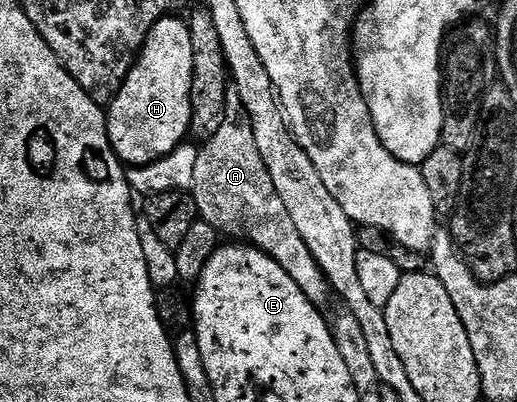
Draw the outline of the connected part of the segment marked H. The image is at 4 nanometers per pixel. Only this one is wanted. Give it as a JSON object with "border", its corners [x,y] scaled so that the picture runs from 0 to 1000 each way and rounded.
{"border":[[[317,42],[288,72],[277,124],[269,129],[261,162],[242,192],[234,221],[205,269],[207,328],[215,368],[230,403],[248,418],[279,415],[296,398],[335,381],[364,343],[369,323],[369,211],[377,189],[377,97],[369,67],[354,42]]]}

